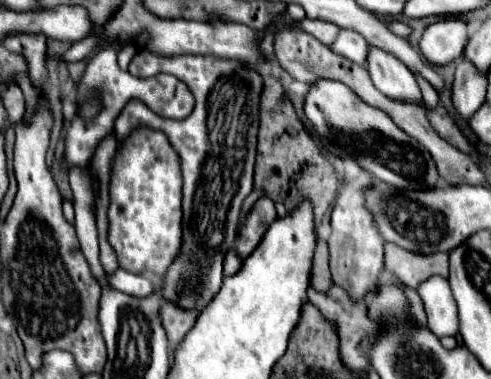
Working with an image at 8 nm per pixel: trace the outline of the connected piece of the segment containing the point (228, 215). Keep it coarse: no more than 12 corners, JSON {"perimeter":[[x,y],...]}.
{"perimeter":[[140,50],[188,118],[130,100],[116,140],[166,132],[182,158],[184,236],[162,294],[204,310],[252,192],[262,78],[236,60]]}

